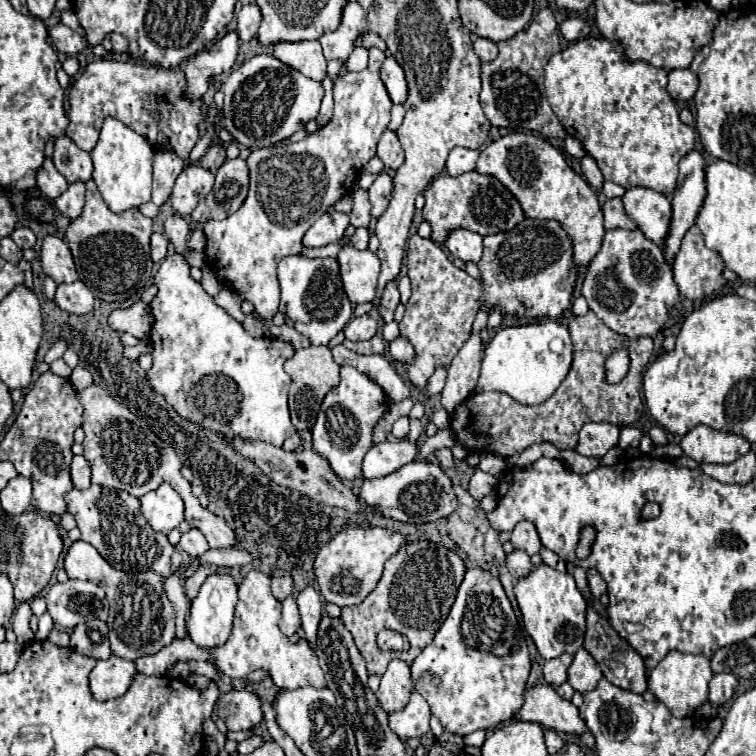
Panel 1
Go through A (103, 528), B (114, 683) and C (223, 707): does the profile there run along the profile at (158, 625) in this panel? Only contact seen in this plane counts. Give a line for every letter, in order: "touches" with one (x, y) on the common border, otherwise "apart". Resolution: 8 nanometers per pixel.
A: touches (119, 568)
B: touches (123, 658)
C: apart

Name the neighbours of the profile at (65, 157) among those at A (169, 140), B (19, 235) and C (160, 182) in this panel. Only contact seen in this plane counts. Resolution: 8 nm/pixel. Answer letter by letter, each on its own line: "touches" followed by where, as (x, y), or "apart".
A: touches (75, 144)
B: apart
C: apart

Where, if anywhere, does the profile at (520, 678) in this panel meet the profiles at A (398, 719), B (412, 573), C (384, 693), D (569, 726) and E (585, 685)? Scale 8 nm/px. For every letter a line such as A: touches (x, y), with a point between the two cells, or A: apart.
A: touches (425, 700)
B: touches (443, 620)
C: touches (411, 677)
D: touches (521, 704)
E: apart

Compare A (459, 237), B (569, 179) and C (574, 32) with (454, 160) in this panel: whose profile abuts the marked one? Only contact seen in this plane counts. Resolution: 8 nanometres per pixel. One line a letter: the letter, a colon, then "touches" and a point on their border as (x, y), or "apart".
A: apart
B: touches (477, 159)
C: apart

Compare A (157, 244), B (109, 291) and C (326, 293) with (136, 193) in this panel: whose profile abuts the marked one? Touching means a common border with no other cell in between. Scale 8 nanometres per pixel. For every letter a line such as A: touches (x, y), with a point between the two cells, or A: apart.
A: apart
B: touches (107, 204)
C: apart

